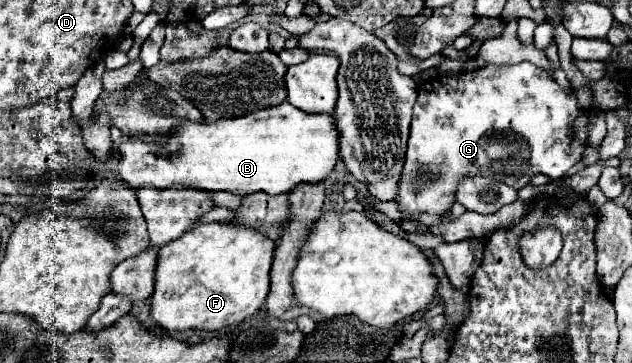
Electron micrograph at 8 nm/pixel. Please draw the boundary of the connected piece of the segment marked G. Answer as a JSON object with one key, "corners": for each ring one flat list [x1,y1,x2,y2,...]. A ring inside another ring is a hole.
{"corners":[[530,62,476,68,452,76,438,76,420,84,410,124,406,160,398,182,398,194,394,198,402,220,412,220,418,214,442,216,442,212,452,208,456,202,458,180,470,176,490,176,516,188,526,186,536,174,546,174,552,180,562,178,582,158,588,138,586,124,588,118,576,106,576,96,564,94,546,70]]}

